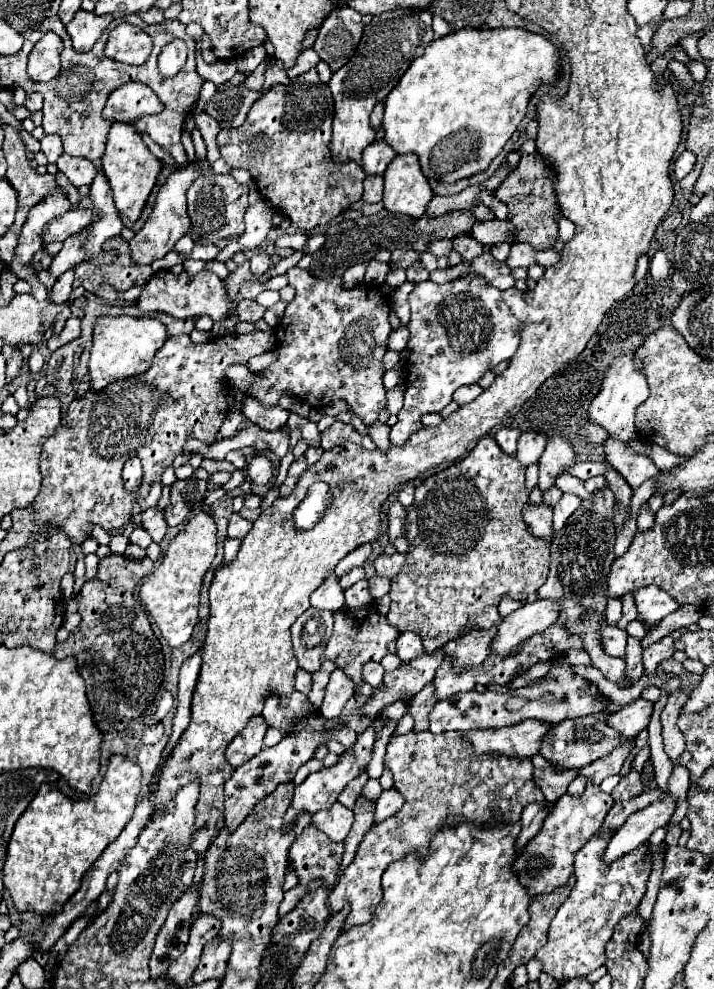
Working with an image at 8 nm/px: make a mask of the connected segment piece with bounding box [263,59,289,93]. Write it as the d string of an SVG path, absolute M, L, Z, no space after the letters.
M271 59L269 67L267 67L267 71L265 71L265 85L263 85L263 93L265 93L265 91L269 91L275 83L287 83L287 81L289 81L289 77L287 77L287 73L285 73L283 63L281 63L279 59Z

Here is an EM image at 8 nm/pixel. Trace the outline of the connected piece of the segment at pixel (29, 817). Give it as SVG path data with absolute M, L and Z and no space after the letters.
M113 755L109 761L97 795L74 801L53 783L43 783L35 801L31 801L19 817L3 867L3 883L19 913L59 913L79 889L85 871L101 857L107 845L119 837L127 821L131 821L141 791L141 769L123 755Z

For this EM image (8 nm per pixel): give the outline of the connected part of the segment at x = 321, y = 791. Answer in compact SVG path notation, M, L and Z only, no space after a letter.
M377 721L375 725L371 725L371 729L367 729L363 735L357 737L357 743L355 743L355 747L353 747L355 755L353 755L353 751L345 751L345 753L341 755L341 759L339 759L337 765L327 767L327 769L321 769L321 771L317 771L317 773L311 773L301 785L295 787L295 797L293 797L293 801L291 801L291 805L289 805L287 813L285 813L285 819L283 819L283 821L287 821L287 825L291 825L301 813L317 813L317 811L321 811L321 809L329 809L329 807L337 801L339 793L347 787L347 783L349 783L351 779L355 779L361 771L365 771L365 767L367 767L367 763L369 763L369 759L371 759L371 747L373 747L373 743L375 743L375 731L377 731L381 725L383 725L383 721Z

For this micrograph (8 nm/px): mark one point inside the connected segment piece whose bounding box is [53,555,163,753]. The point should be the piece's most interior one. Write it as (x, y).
(118, 655)

